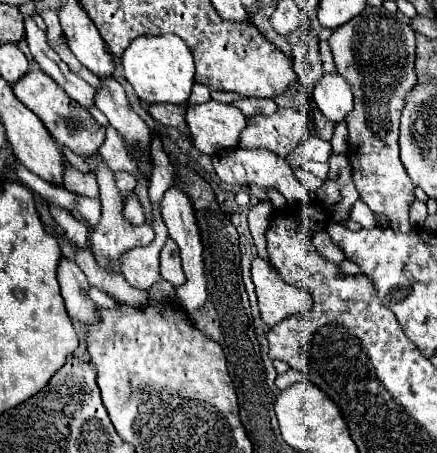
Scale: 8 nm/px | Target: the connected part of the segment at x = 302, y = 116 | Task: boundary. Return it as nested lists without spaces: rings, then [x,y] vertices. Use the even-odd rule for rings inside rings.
[[[277,108],[271,116],[251,116],[241,134],[241,148],[269,148],[279,156],[293,152],[309,132],[311,116],[297,108]]]

